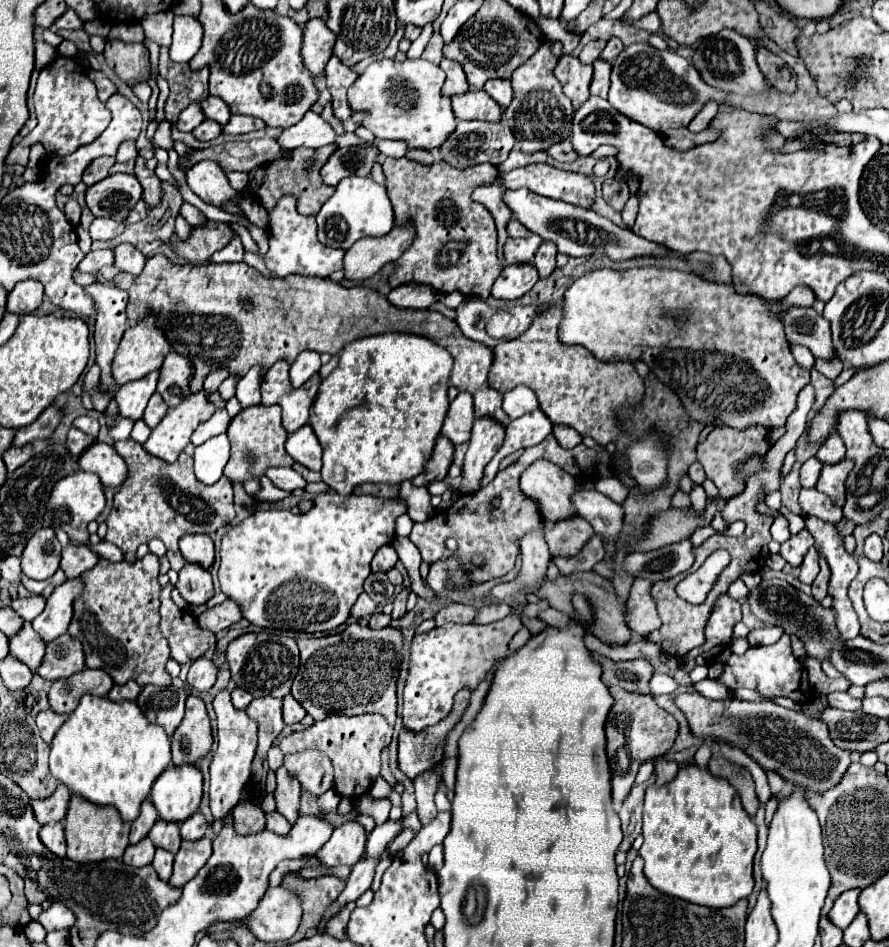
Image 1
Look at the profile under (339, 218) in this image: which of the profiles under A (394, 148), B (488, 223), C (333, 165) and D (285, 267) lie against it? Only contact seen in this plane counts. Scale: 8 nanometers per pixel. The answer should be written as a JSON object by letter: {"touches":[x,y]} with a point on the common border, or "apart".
{"A":"apart","B":{"touches":[391,203]},"C":{"touches":[350,176]},"D":{"touches":[321,241]}}

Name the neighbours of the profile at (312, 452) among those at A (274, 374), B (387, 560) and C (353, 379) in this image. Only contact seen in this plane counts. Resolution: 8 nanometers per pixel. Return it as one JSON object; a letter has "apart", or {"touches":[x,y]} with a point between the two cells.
{"A":{"touches":[298,428]},"B":"apart","C":{"touches":[319,444]}}

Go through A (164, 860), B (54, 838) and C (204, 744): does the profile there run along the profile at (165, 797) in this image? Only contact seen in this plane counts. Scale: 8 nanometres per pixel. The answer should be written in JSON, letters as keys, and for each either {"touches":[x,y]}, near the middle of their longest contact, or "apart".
{"A":"apart","B":"apart","C":{"touches":[183,763]}}

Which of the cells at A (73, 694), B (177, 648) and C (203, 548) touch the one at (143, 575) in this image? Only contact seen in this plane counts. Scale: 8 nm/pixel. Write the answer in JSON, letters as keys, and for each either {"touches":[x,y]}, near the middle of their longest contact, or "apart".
{"A":{"touches":[103,670]},"B":{"touches":[159,621]},"C":"apart"}

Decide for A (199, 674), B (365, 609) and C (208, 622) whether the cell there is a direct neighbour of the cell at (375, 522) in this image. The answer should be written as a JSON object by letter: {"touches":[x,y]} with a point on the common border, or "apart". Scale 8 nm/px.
{"A":"apart","B":{"touches":[353,603]},"C":{"touches":[237,604]}}

